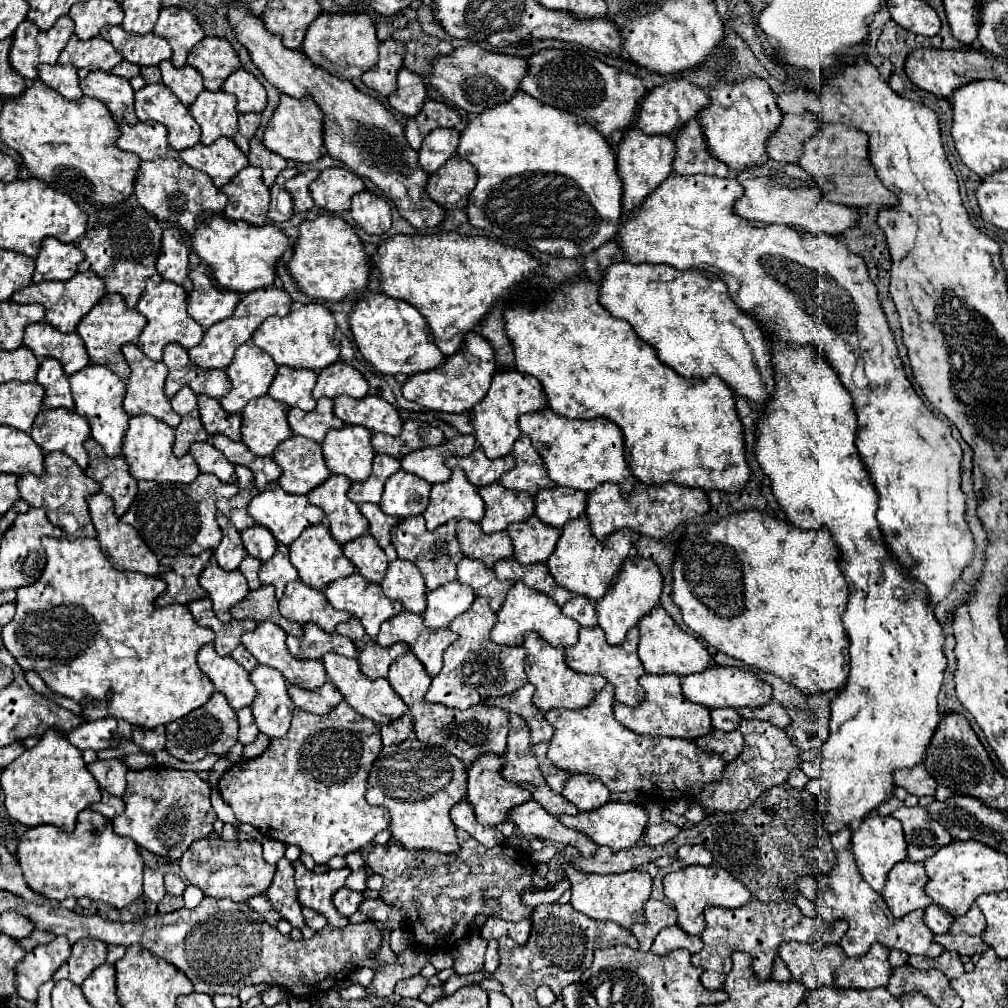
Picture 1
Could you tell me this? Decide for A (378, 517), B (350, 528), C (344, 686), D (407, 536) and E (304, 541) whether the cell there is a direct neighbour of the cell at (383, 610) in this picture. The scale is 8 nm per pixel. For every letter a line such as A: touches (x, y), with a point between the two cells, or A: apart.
A: apart
B: apart
C: apart
D: apart
E: touches (338, 579)

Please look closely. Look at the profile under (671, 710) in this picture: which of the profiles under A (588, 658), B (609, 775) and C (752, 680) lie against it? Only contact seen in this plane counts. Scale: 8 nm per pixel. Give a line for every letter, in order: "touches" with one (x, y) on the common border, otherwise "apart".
A: touches (643, 691)
B: touches (645, 734)
C: touches (689, 699)

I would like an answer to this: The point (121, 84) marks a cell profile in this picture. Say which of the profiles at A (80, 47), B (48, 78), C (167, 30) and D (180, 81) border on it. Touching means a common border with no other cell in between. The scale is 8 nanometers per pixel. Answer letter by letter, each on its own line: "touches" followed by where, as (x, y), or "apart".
A: touches (101, 69)
B: touches (80, 88)
C: apart
D: apart

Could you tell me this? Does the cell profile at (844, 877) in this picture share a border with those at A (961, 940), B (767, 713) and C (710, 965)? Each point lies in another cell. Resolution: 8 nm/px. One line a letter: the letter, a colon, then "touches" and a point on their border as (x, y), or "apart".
A: touches (938, 943)
B: apart
C: touches (822, 922)

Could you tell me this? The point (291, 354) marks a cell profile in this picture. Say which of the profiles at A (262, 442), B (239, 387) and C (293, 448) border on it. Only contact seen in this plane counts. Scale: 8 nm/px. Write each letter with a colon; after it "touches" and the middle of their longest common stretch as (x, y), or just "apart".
A: apart
B: touches (266, 352)
C: apart

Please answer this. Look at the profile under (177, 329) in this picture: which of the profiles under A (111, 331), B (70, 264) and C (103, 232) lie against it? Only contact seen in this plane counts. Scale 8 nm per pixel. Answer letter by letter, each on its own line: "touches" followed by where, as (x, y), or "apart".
A: touches (145, 323)
B: apart
C: touches (144, 289)

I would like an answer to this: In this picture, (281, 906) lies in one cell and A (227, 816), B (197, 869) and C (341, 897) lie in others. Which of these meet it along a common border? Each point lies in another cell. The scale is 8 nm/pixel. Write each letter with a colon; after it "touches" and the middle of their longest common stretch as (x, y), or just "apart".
A: apart
B: touches (270, 880)
C: apart

